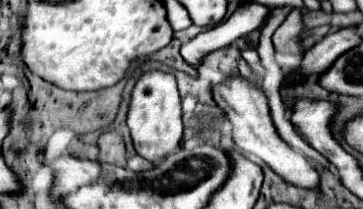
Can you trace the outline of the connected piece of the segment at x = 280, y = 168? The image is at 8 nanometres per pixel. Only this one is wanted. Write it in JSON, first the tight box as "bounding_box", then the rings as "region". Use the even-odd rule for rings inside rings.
{"bounding_box":[213,77,319,189],"region":[[[235,77],[229,85],[215,85],[213,87],[213,99],[215,103],[225,111],[227,119],[233,123],[234,148],[243,153],[245,157],[254,163],[265,164],[271,167],[279,177],[283,177],[287,183],[303,189],[319,189],[319,173],[317,169],[295,149],[291,149],[277,133],[267,97],[263,91],[251,87],[245,79]]]}

